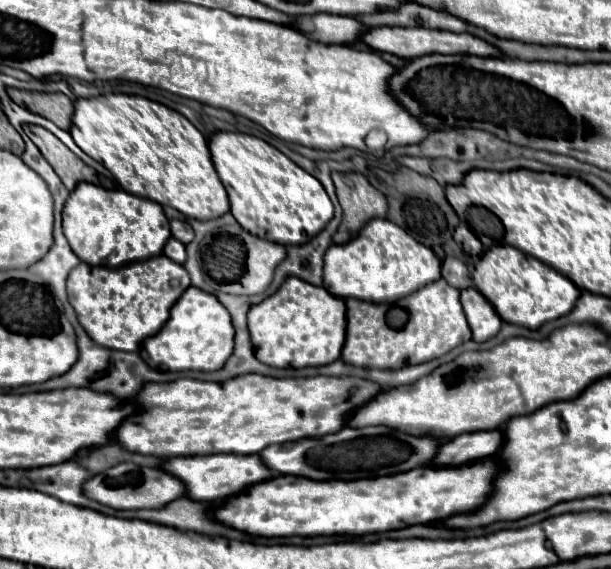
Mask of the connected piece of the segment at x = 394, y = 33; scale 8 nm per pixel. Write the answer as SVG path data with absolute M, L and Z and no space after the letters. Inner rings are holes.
M379 26L369 28L361 34L361 40L377 52L389 52L399 58L417 58L425 54L475 54L475 56L501 56L491 44L471 36L471 34L453 34L443 30L429 30L429 28L399 28L399 26Z

